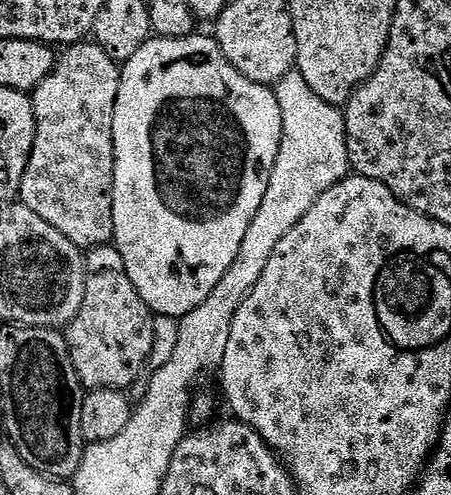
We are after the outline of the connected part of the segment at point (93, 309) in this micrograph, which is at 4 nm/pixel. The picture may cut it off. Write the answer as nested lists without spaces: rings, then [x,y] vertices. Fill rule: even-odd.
[[[113,244],[95,246],[85,255],[86,291],[80,312],[65,327],[66,343],[78,378],[87,391],[125,391],[142,374],[154,350],[155,315],[136,292],[124,264],[124,256]]]

